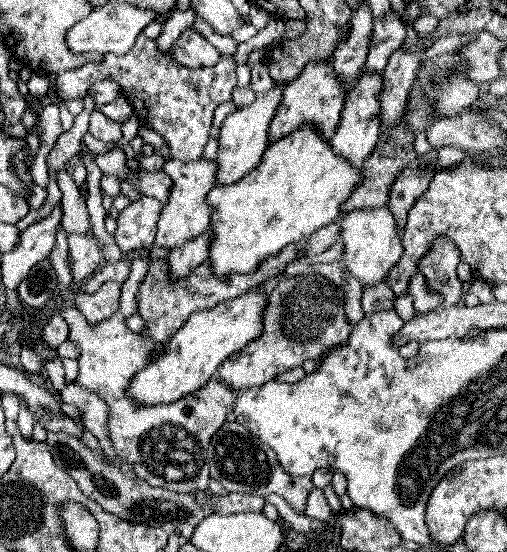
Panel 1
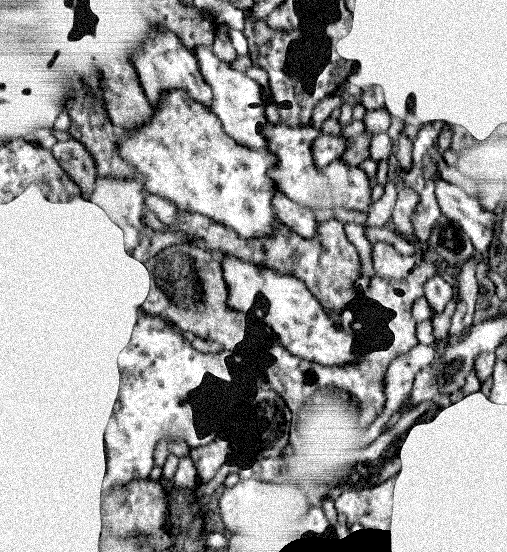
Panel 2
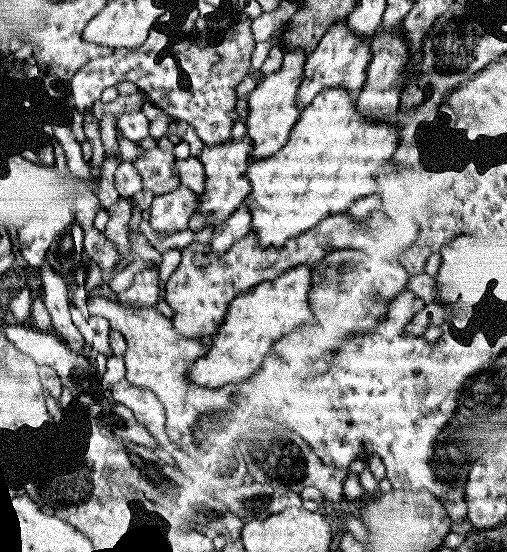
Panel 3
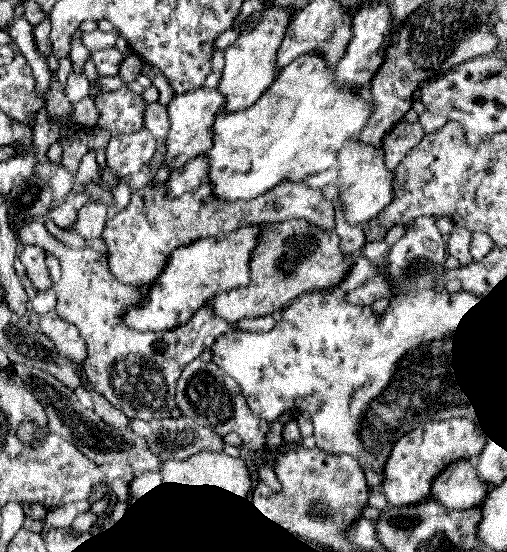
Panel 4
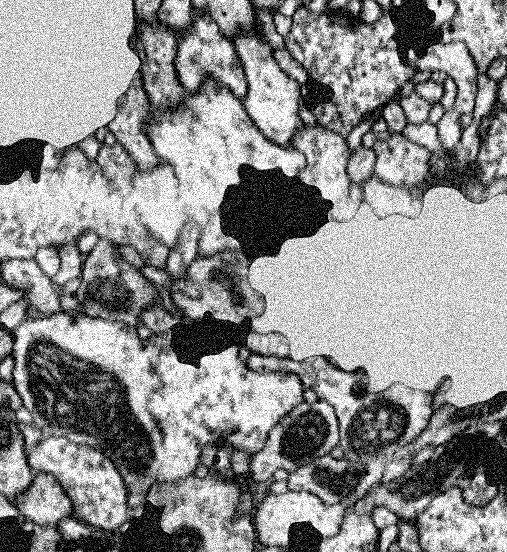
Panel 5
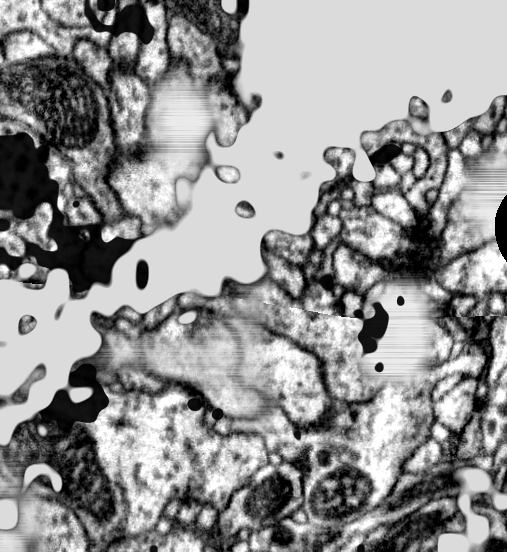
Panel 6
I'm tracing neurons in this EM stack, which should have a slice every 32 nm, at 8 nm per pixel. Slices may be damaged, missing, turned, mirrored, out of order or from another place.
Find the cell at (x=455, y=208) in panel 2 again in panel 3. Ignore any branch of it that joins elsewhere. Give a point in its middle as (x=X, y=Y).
(x=35, y=236)

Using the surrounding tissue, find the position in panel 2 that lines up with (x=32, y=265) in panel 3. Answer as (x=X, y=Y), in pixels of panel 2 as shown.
(x=486, y=250)

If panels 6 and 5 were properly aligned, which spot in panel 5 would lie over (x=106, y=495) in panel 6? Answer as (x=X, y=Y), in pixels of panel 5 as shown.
(x=142, y=441)

